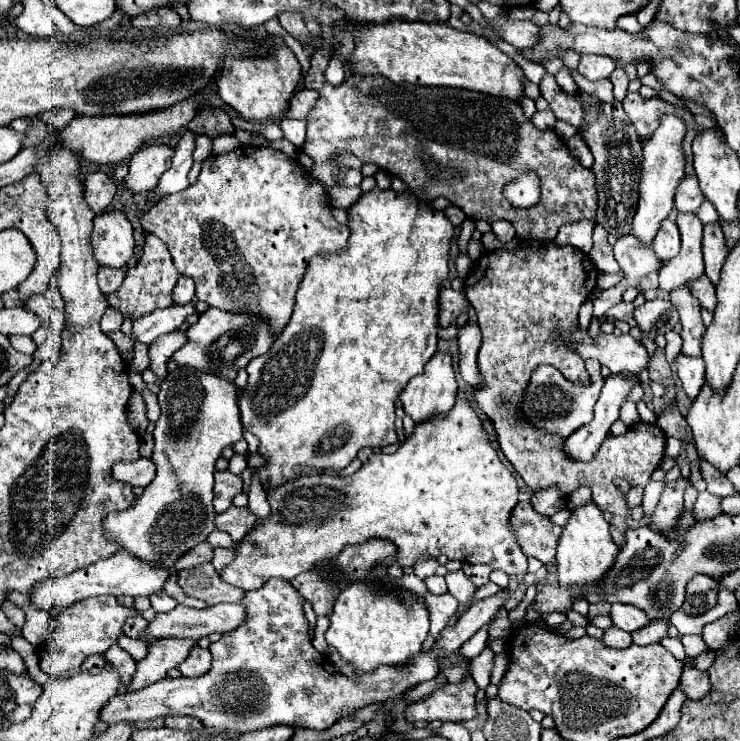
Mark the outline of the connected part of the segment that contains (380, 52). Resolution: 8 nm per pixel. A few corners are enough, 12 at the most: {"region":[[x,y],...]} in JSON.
{"region":[[446,23],[354,31],[352,71],[520,101],[522,67]]}

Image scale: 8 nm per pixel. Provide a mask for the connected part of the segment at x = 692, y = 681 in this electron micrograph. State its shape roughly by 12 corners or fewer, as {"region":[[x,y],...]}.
{"region":[[686,667],[680,687],[688,699],[702,699],[710,691],[706,671]]}

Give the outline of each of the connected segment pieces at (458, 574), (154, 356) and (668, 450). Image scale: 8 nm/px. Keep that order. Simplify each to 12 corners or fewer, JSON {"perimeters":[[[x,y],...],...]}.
{"perimeters":[[[464,571],[446,575],[448,593],[460,603],[470,601],[476,585]],[[186,331],[148,345],[150,371],[164,379],[166,363],[186,345]],[[675,437],[666,439],[665,456],[680,455],[684,443]]]}

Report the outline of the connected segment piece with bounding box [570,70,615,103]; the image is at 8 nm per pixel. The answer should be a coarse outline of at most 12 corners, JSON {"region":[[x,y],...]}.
{"region":[[577,70],[570,74],[579,91],[606,103],[614,101],[609,79],[592,82]]}

